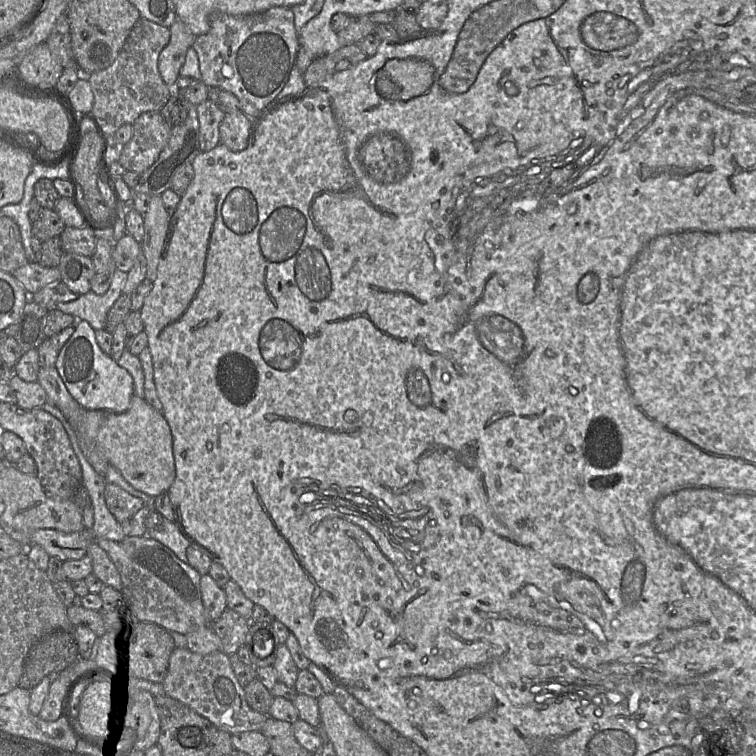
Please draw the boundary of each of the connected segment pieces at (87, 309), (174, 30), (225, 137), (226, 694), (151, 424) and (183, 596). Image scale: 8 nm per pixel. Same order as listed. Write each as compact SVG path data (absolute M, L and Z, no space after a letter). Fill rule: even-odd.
M116 269L105 294L98 295L90 290L73 301L57 303L55 309L74 316L72 326L76 327L80 320L85 320L94 330L105 329L108 311L122 294L126 279L127 273Z
M178 19L172 24L170 31L170 41L159 55L158 69L166 85L175 88L186 53L197 36L190 31L186 24Z
M242 110L227 111L220 123L220 143L233 152L244 150L250 138L251 118Z
M175 647L169 657L168 669L161 683L166 695L187 705L230 734L260 731L269 717L268 714L257 712L249 706L244 686L235 676L229 655L222 650L199 654L188 648Z
M133 395L130 407L122 413L104 415L98 445L109 464L136 490L152 498L168 492L175 480L173 440L163 414L151 407L144 398Z
M147 535L126 536L121 541L103 538L93 540L107 552L116 566L126 608L133 610L139 619L147 619L168 631L183 635L200 626L210 625L201 597L201 575L188 563L181 561L168 547Z

